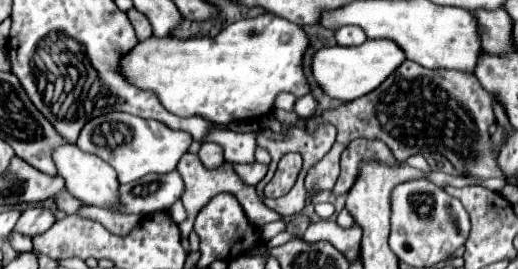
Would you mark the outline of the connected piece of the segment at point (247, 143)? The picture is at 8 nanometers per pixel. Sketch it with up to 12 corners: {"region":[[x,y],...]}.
{"region":[[213,129],[203,141],[219,143],[225,161],[255,163],[251,133]]}

